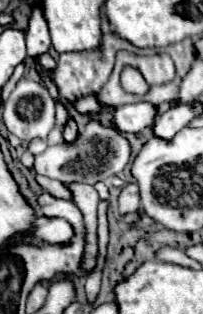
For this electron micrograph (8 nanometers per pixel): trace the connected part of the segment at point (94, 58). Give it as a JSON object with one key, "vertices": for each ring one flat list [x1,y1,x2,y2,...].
{"vertices":[[107,34,103,36,101,40,101,46,103,46,103,52,95,52,95,50,85,50,85,52,63,52,57,60,57,68,51,72,51,80,55,82,57,90,59,90,59,96,61,100,67,100,67,102,73,102,77,100,79,96,85,96,85,94,97,94,101,90,101,86,105,84,105,80,109,78,111,70,113,70,113,64,115,64,115,54,119,50,129,50,133,54,153,54,155,50,139,50,135,46,131,46,129,42,117,38,115,34]]}

